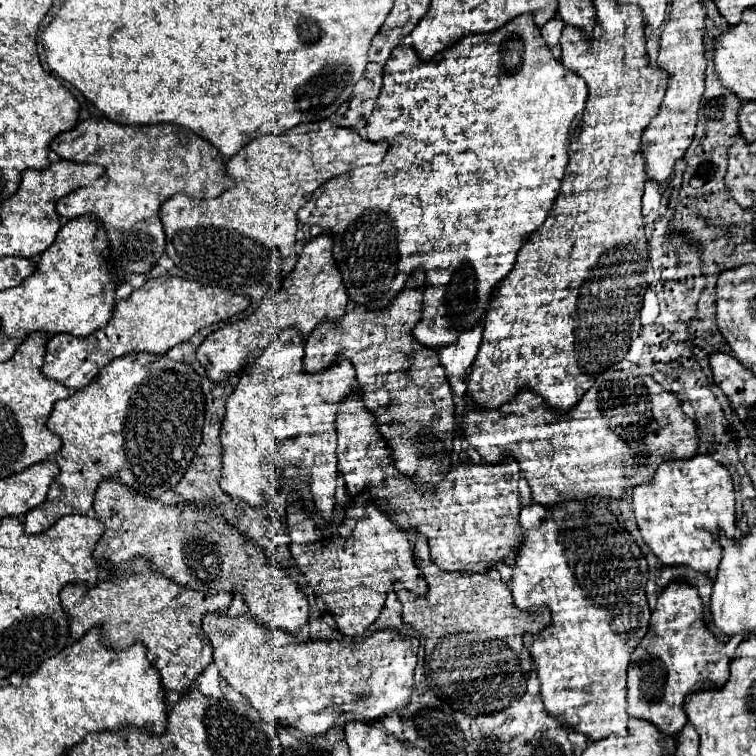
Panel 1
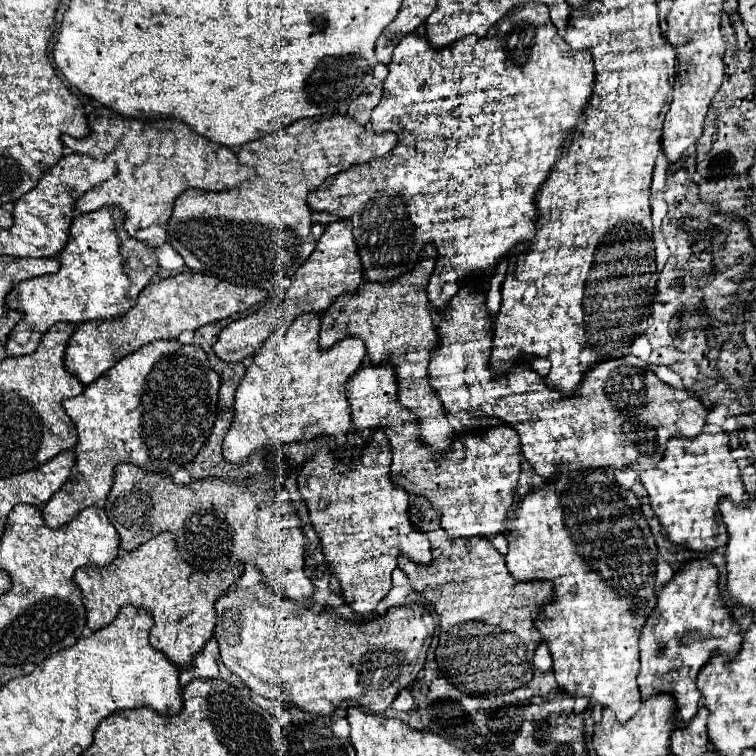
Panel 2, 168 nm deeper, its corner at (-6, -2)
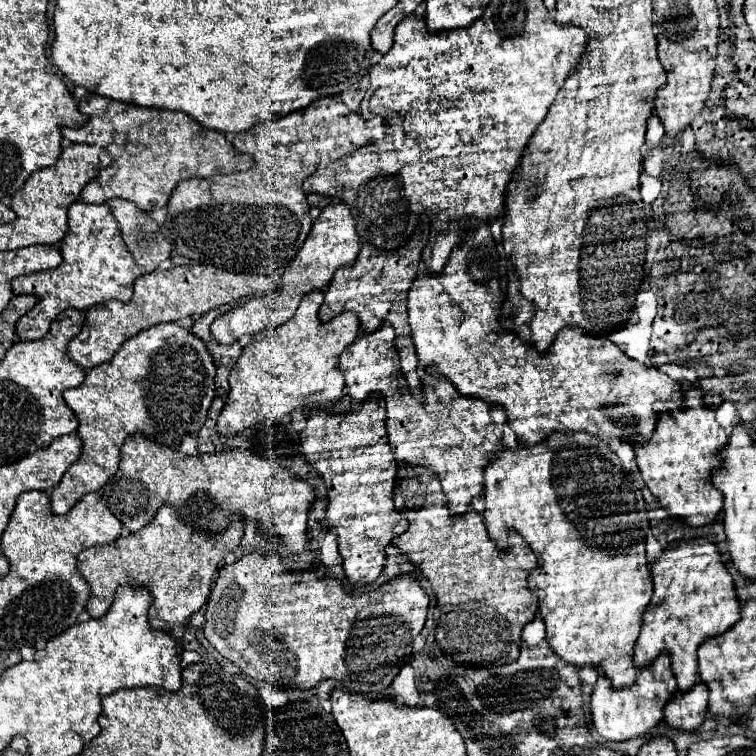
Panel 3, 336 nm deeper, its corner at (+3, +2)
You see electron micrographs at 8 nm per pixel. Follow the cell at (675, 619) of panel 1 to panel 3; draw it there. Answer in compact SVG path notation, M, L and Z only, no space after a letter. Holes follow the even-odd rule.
M694 539L666 549L652 565L654 593L642 613L642 631L634 645L636 669L646 669L658 655L666 653L672 661L672 673L682 693L690 691L698 677L696 649L706 639L726 633L740 619L740 603L734 593L734 581L726 571L712 539Z

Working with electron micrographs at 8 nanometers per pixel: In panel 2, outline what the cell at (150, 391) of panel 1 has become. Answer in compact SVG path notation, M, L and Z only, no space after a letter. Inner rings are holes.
M165 339L153 341L137 349L135 353L125 355L95 383L87 385L81 395L63 401L63 407L73 419L79 435L75 447L77 461L71 469L67 483L43 507L47 527L61 527L85 507L105 499L113 483L113 469L119 461L131 461L139 467L159 471L165 475L173 475L185 463L193 461L207 437L211 435L211 427L217 413L217 393L219 375L211 369L205 351L199 345L183 345L177 339Z

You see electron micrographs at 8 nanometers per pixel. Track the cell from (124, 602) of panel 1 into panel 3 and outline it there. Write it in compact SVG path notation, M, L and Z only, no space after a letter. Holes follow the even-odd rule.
M164 505L152 523L142 531L120 537L110 545L84 549L78 555L78 571L90 585L86 611L92 619L106 615L114 599L114 591L120 585L132 585L148 589L154 597L148 613L152 629L170 633L176 627L184 627L188 625L190 617L208 601L214 573L224 563L226 553L236 551L242 541L242 533L244 525L234 521L228 531L212 537L202 535L202 531L194 531L194 527L184 525L172 507Z

